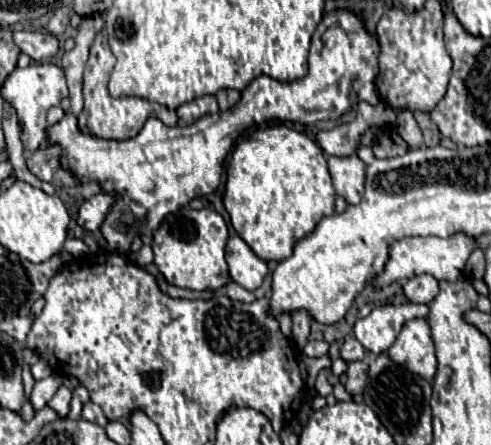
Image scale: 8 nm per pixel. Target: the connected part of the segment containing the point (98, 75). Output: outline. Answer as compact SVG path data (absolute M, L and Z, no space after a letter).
M97 34L93 46L91 46L91 54L89 54L89 62L85 68L85 84L83 84L83 96L85 96L85 110L89 114L87 118L87 128L97 136L97 138L115 138L115 140L127 140L139 134L139 130L143 128L147 118L159 118L163 124L167 126L175 126L177 124L177 114L157 102L149 102L143 98L111 98L107 92L107 82L113 70L115 58L109 50L107 38L105 34Z

